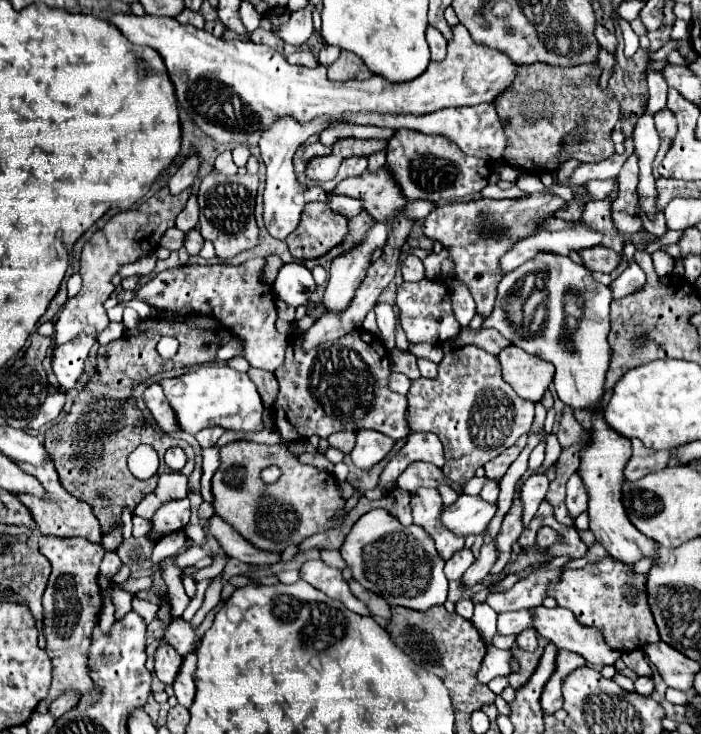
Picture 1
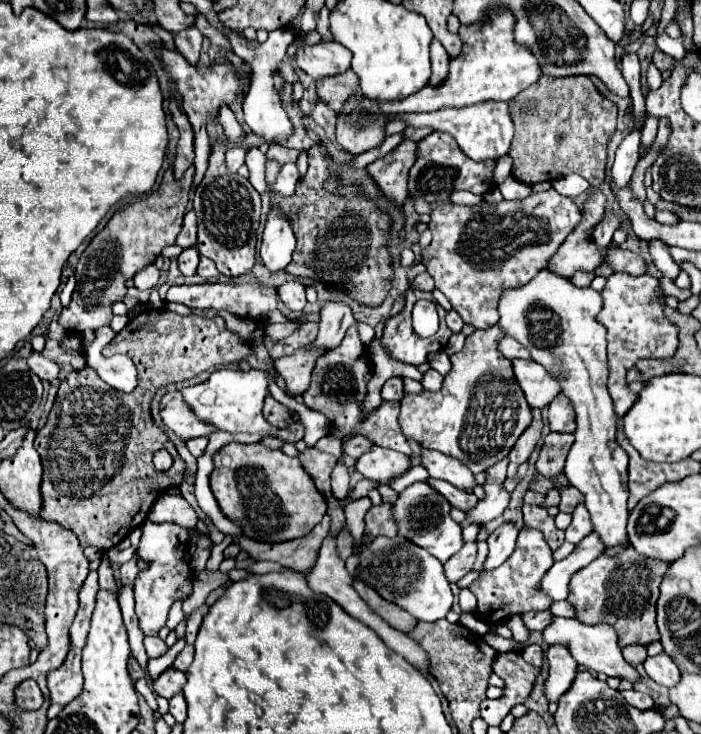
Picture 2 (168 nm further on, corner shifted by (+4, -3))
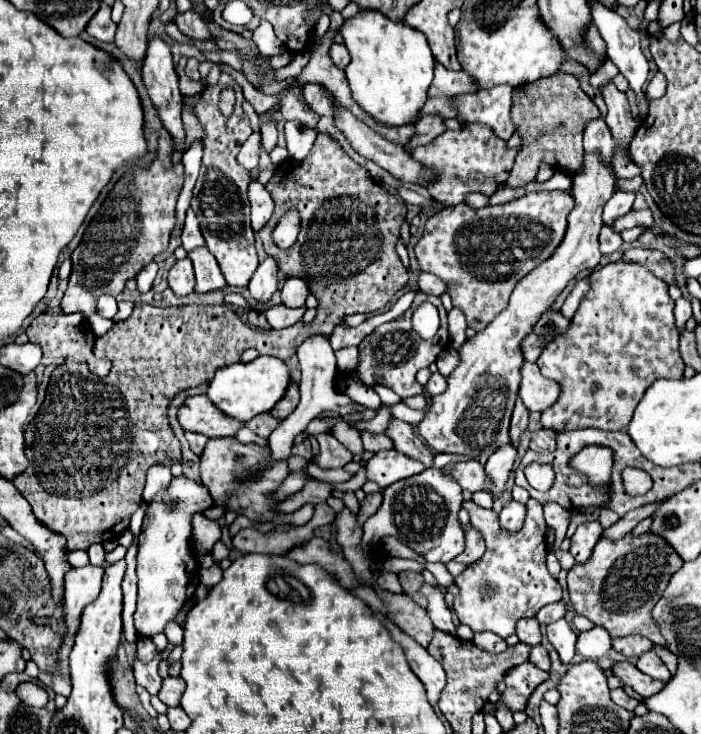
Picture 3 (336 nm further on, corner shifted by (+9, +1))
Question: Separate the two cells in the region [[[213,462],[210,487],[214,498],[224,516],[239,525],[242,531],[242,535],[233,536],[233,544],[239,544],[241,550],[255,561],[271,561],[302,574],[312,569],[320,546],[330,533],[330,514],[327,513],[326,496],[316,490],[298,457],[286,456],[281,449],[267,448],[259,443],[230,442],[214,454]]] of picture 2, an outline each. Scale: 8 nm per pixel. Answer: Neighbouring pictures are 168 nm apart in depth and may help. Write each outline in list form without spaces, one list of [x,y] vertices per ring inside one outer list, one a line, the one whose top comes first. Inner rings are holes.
[[[230,442],[213,456],[214,470],[210,475],[210,487],[218,506],[227,519],[239,525],[242,535],[268,544],[302,538],[313,531],[327,513],[327,500],[301,465],[298,457],[286,456],[281,449],[267,448],[259,443],[240,444]]]
[[[326,513],[313,531],[302,538],[268,544],[239,535],[233,536],[233,544],[239,544],[241,550],[247,552],[255,561],[271,561],[286,569],[304,574],[316,565],[320,546],[329,533],[330,514]]]

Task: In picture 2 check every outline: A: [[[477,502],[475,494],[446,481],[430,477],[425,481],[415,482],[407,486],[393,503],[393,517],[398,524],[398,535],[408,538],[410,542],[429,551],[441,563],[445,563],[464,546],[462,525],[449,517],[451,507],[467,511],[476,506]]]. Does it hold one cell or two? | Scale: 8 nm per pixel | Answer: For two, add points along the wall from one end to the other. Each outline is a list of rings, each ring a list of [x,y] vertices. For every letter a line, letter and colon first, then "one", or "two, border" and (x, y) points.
A: two, border (424, 482), (435, 489), (452, 506)

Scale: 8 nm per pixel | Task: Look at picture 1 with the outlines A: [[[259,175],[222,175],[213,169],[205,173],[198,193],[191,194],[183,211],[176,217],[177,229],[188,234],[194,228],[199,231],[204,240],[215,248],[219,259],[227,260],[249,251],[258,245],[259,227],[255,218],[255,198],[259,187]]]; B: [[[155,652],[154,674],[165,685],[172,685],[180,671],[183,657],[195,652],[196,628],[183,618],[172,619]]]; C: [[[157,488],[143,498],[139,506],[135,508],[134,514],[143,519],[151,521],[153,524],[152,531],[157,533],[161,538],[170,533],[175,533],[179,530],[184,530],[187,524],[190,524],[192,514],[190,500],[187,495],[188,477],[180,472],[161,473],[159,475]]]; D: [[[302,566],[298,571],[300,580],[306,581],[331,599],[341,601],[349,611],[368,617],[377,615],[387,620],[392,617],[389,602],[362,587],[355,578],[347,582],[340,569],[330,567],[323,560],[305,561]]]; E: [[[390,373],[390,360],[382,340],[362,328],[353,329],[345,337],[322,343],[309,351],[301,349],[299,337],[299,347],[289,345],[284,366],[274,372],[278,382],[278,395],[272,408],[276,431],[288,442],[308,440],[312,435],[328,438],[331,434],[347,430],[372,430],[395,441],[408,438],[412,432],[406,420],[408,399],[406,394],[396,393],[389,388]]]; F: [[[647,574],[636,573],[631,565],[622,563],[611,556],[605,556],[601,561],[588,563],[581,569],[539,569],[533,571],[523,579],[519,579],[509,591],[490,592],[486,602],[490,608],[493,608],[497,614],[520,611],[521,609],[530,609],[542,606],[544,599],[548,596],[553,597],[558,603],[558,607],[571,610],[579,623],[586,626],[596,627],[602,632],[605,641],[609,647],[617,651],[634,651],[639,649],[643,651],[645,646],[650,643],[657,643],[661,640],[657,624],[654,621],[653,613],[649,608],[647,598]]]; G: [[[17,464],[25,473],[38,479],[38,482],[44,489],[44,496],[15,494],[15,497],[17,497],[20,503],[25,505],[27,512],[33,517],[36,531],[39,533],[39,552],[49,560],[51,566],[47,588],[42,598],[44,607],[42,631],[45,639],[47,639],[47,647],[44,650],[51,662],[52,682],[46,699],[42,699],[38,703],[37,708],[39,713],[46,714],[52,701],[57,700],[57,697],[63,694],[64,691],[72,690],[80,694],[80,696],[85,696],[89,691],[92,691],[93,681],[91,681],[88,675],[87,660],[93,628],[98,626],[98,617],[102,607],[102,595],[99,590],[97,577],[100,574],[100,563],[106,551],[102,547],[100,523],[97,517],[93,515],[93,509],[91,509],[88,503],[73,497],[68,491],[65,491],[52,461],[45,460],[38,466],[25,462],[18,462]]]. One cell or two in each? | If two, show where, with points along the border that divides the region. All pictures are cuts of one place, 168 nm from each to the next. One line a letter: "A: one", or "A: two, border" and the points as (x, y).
A: two, border (196, 195), (199, 208), (198, 227)
B: two, border (160, 644), (169, 645), (182, 657)
C: two, border (185, 496), (164, 502), (153, 513), (150, 520)
D: two, border (348, 582), (350, 590), (373, 615)
E: one
F: two, border (564, 569), (560, 574), (559, 581), (548, 588), (548, 595)
G: two, border (39, 535), (84, 536), (90, 542), (101, 544)

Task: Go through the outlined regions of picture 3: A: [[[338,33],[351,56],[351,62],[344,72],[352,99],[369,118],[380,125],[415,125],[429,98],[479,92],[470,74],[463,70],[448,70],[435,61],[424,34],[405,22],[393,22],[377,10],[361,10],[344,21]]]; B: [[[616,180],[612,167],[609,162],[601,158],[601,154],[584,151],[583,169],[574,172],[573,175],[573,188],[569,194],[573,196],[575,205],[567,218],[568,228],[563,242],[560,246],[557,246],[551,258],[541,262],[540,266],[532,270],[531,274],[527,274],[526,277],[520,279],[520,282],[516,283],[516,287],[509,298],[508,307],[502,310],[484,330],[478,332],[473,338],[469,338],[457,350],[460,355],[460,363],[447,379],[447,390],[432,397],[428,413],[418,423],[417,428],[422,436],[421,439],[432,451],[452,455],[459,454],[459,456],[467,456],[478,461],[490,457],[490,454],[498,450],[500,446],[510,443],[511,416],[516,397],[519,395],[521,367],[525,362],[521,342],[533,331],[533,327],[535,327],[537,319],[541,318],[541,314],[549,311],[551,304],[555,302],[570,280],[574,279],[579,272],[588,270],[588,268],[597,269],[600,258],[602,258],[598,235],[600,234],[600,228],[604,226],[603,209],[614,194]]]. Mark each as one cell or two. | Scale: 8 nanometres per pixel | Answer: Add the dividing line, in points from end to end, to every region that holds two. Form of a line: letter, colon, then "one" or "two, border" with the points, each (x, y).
A: two, border (436, 62), (434, 64), (433, 78), (427, 90), (429, 97)
B: one

